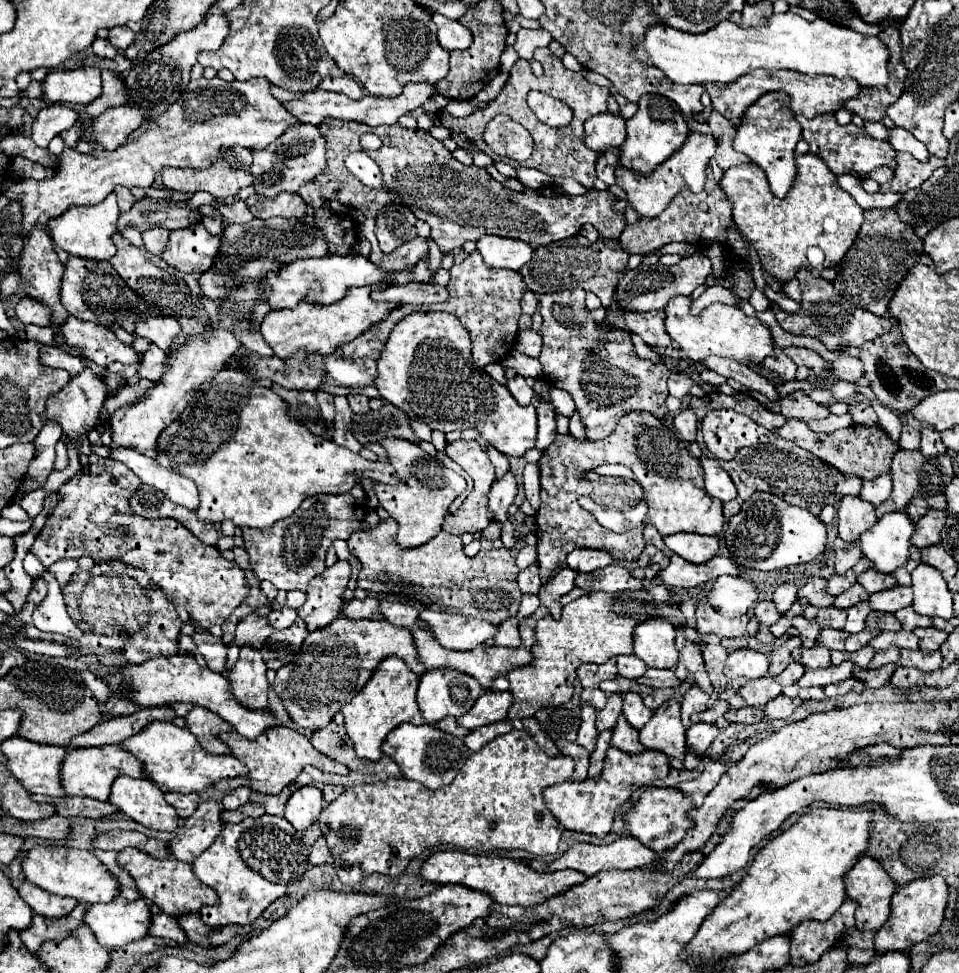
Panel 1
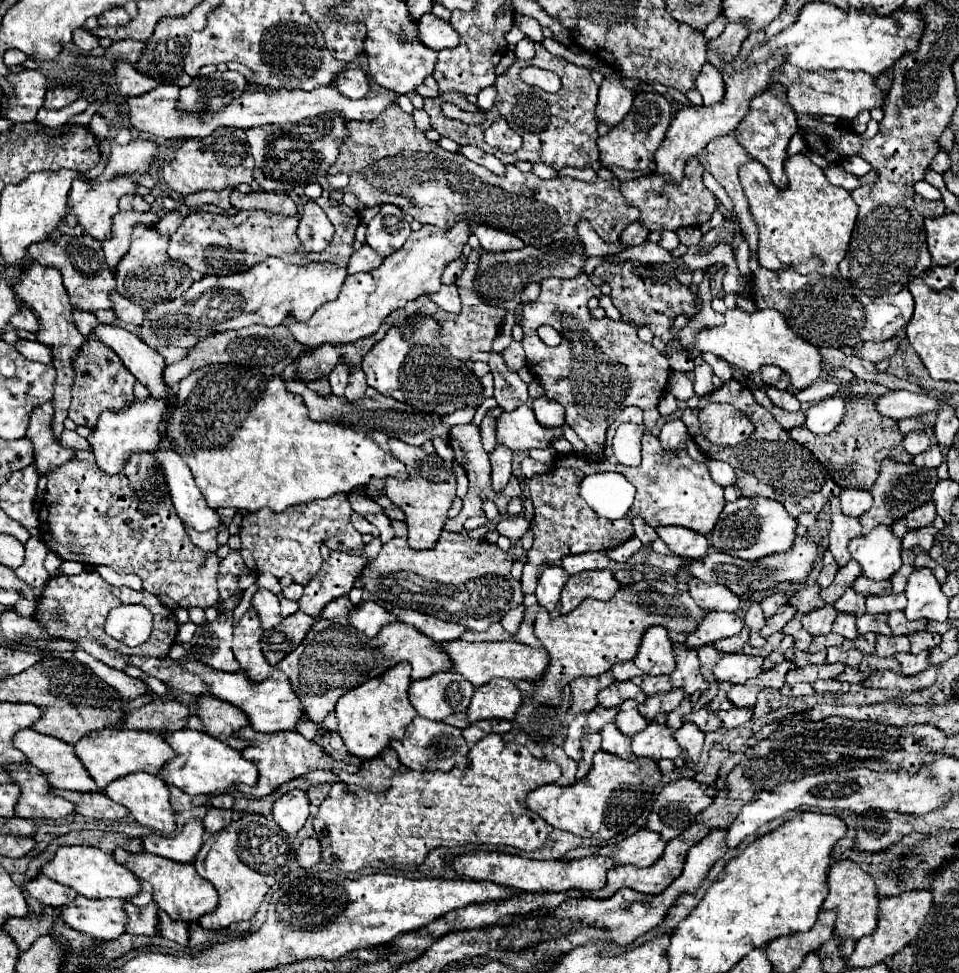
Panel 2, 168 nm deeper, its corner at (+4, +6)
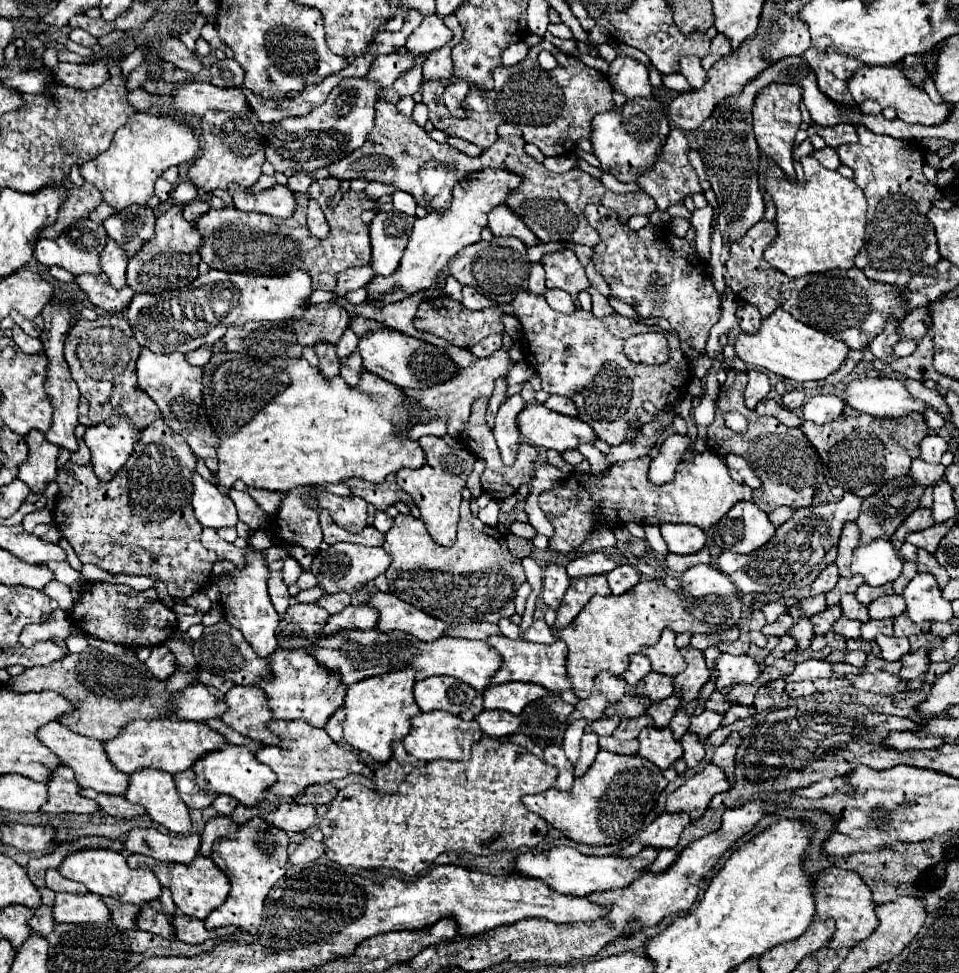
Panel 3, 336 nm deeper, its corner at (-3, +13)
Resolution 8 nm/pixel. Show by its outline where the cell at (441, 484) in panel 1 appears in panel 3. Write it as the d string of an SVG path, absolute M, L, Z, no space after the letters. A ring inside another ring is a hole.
M423 436L419 438L419 444L427 456L427 462L419 470L399 470L397 472L397 484L413 496L421 510L421 520L425 522L431 538L441 546L453 546L455 544L455 532L459 522L459 504L461 504L461 490L465 488L465 482L473 470L475 458L471 458L471 452L463 448L451 448L437 436Z

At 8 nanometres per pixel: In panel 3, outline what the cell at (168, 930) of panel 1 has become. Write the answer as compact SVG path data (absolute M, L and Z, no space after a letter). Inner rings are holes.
M103 898L107 902L107 908L111 910L111 922L119 928L135 928L135 918L139 912L139 906L123 904L115 898Z

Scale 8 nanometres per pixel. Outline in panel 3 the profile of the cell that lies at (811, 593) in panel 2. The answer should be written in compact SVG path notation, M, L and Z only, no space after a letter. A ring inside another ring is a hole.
M813 596L813 598L799 600L799 602L789 610L789 614L791 614L793 618L803 618L803 616L805 616L805 618L811 618L811 616L823 612L825 608L827 608L825 598L823 598L823 596Z

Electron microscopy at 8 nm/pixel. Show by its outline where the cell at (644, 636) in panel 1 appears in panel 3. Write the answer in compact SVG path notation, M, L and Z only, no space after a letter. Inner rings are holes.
M663 630L659 642L653 646L647 646L643 650L643 654L649 656L653 670L659 674L675 676L685 670L683 656L679 654L679 650L675 646L675 632L671 632L671 630Z

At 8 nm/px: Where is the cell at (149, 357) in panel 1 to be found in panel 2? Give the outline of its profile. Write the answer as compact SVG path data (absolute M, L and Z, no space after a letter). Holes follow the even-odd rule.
M162 347L162 349L156 349L168 363L178 363L182 357L186 357L186 351L180 349L180 347Z

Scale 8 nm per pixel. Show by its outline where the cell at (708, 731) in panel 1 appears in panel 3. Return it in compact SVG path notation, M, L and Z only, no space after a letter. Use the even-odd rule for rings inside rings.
M687 732L681 738L681 746L683 746L683 760L687 762L687 768L695 768L697 764L701 764L705 750L703 750L703 744L699 742L699 738L695 734Z

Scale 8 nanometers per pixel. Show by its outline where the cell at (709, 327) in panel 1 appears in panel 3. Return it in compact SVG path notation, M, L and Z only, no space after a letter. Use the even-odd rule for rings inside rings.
M775 310L771 316L761 320L757 334L739 334L735 342L737 356L749 366L765 368L781 378L791 378L795 382L823 380L829 374L837 372L849 352L849 346L823 334L799 320L795 320L785 310Z

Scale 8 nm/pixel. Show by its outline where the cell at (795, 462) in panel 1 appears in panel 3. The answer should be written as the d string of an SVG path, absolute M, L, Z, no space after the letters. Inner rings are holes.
M725 370L727 380L719 390L719 398L717 398L717 414L713 424L709 426L709 434L707 434L707 450L715 452L717 456L727 456L727 454L739 454L745 460L749 460L749 464L753 466L755 474L759 474L763 486L759 490L753 492L755 496L755 504L759 508L763 508L763 512L773 512L779 506L789 506L789 508L803 508L809 506L813 500L815 490L825 482L823 478L823 468L819 464L819 456L815 452L815 448L811 446L811 442L801 434L799 428L787 428L783 426L779 420L775 418L761 418L755 414L755 410L745 408L743 404L743 390L747 384L747 374L739 372L739 370ZM721 410L737 410L739 414L743 414L749 422L749 430L745 434L735 434L731 432L721 416Z

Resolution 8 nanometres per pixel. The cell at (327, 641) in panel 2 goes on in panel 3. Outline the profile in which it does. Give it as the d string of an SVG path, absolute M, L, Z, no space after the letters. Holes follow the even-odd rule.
M343 630L339 634L331 634L321 638L311 646L315 658L329 670L339 670L343 674L343 684L353 684L363 678L371 678L377 674L413 668L417 672L417 680L429 676L453 676L471 684L477 692L483 692L491 674L499 670L499 654L487 646L485 640L465 640L443 636L433 642L421 642L411 634L403 632L379 632L379 630Z

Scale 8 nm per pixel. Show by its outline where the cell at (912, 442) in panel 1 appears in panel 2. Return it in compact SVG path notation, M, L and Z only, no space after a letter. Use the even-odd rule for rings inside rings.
M910 431L904 435L904 449L910 455L918 455L930 447L930 437L924 431Z

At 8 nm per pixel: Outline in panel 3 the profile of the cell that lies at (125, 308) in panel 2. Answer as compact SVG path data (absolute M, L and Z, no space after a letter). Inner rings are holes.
M103 274L75 276L75 284L79 286L79 290L87 296L87 300L93 306L103 308L111 314L119 314L123 308L127 308L127 304L131 302L131 296L133 296L129 286L125 286L123 290L111 288L109 280Z

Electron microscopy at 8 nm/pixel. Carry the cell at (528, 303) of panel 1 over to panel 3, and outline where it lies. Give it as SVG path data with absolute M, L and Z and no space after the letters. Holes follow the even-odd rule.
M535 262L531 266L531 274L529 274L529 290L535 294L545 294L545 270L541 266L541 262Z

